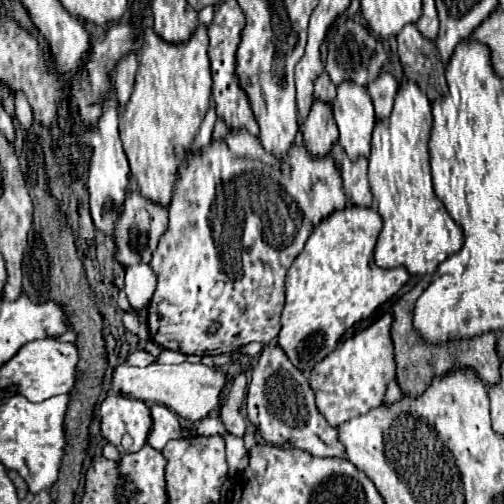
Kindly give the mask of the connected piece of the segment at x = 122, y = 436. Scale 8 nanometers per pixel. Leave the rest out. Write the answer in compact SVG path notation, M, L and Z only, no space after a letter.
M108 396L100 406L102 436L112 442L120 454L138 452L152 430L150 408L144 400L128 396Z

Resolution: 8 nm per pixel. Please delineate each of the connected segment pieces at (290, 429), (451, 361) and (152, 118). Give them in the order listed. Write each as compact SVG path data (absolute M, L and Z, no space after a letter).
M270 342L264 346L256 368L252 370L252 382L246 396L248 418L258 428L268 444L290 444L306 450L312 456L342 456L342 446L336 438L336 430L326 424L324 416L316 410L314 392L304 374L284 356L284 350Z
M420 280L410 292L394 304L394 324L392 324L392 340L396 350L396 380L402 386L404 394L418 396L430 384L430 380L438 374L454 370L454 366L470 366L474 368L486 384L496 384L500 380L500 356L496 350L496 332L484 332L470 340L448 340L444 344L428 344L412 324L412 312L418 296L428 288L428 280Z
M204 24L194 30L190 40L178 44L162 40L152 28L144 30L136 84L120 116L120 140L130 162L130 174L148 200L170 204L178 170L210 108L210 88L208 32Z

